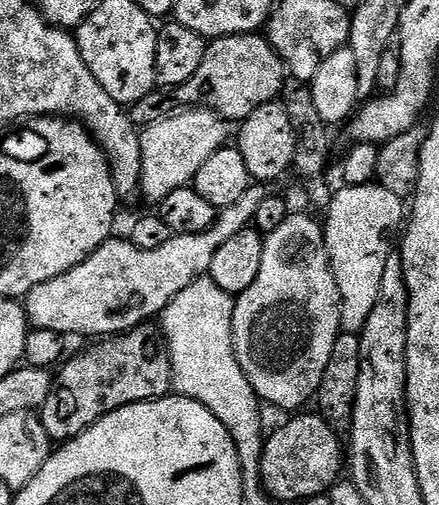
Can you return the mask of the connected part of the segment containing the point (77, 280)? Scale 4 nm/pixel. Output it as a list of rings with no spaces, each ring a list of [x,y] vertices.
[[[253,186],[234,202],[234,206],[219,209],[216,223],[210,225],[193,236],[171,236],[158,250],[138,250],[131,239],[116,240],[110,238],[97,252],[91,252],[78,266],[74,266],[66,274],[58,278],[50,278],[50,282],[42,282],[42,286],[34,286],[28,295],[23,297],[24,311],[32,328],[41,328],[51,332],[59,332],[61,337],[92,336],[88,338],[107,338],[121,332],[129,332],[139,324],[159,317],[169,304],[186,286],[190,286],[196,279],[207,273],[210,262],[214,262],[214,254],[218,254],[218,246],[222,242],[230,242],[234,234],[249,227],[255,221],[258,206],[270,195],[269,189],[264,186]]]

